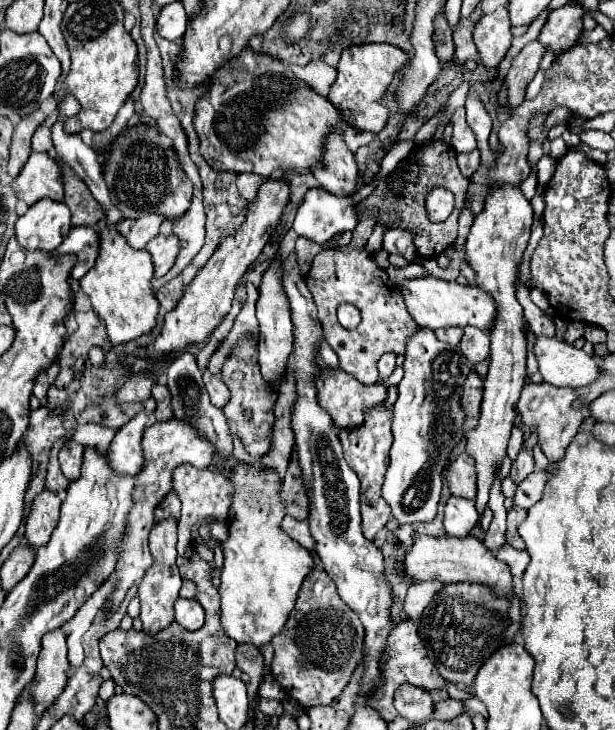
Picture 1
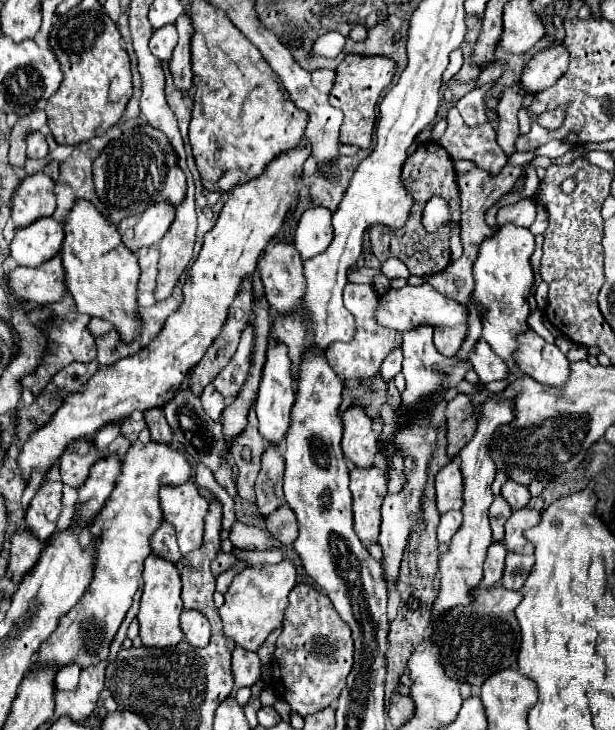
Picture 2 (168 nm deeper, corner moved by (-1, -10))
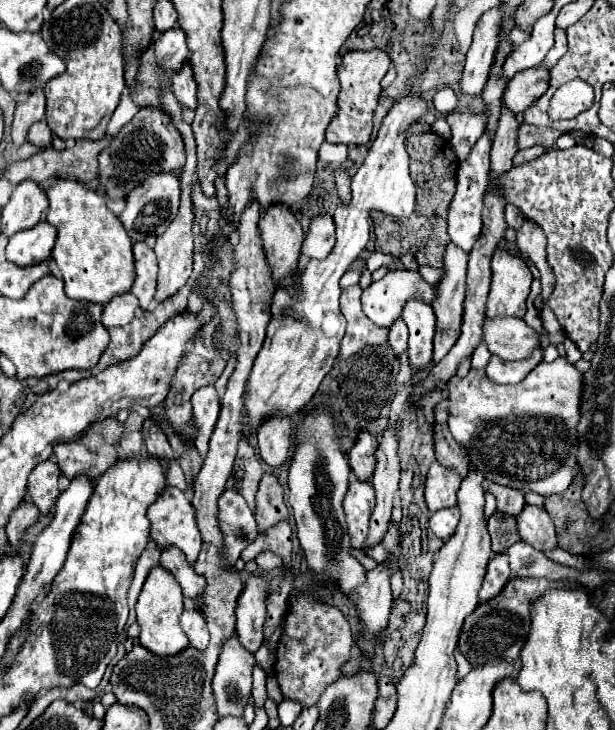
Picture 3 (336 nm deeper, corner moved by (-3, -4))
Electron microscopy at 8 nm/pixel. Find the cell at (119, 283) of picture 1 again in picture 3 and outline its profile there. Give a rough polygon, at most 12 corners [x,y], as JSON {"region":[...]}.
{"region":[[74,177],[44,193],[70,299],[132,287],[132,241]]}

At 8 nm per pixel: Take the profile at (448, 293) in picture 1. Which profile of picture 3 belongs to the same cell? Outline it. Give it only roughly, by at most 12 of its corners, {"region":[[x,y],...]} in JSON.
{"region":[[394,269],[362,291],[362,311],[380,327],[408,299],[434,303],[418,271]]}

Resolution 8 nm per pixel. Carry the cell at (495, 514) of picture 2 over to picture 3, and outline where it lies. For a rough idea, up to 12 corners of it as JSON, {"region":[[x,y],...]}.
{"region":[[494,513],[488,521],[492,555],[520,541],[516,519]]}

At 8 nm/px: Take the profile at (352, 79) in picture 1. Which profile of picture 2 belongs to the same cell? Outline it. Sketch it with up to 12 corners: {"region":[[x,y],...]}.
{"region":[[346,55],[330,105],[340,143],[370,147],[376,103],[396,63]]}

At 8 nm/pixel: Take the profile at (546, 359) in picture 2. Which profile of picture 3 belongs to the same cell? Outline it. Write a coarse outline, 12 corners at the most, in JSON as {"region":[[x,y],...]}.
{"region":[[486,317],[488,351],[504,361],[524,359],[540,343],[516,317]]}

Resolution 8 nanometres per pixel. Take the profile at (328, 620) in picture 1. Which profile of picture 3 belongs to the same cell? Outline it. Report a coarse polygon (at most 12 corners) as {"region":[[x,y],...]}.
{"region":[[308,591],[290,597],[276,651],[284,697],[304,707],[342,675],[350,623]]}

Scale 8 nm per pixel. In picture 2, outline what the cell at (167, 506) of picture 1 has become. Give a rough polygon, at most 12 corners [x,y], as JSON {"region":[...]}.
{"region":[[168,521],[154,531],[150,543],[156,555],[178,563],[176,531]]}

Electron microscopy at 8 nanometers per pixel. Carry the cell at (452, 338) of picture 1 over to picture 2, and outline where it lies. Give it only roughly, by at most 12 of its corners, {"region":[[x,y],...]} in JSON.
{"region":[[436,327],[436,349],[456,355],[466,339],[466,327]]}

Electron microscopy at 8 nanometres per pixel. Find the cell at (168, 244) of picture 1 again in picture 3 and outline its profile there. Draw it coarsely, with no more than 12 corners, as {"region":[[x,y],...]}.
{"region":[[134,243],[130,293],[148,309],[156,291],[158,261],[146,243]]}

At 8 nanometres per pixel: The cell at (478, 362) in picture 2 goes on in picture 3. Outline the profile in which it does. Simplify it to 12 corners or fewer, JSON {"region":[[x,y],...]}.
{"region":[[538,345],[526,359],[492,357],[486,367],[494,383],[520,383],[540,361]]}

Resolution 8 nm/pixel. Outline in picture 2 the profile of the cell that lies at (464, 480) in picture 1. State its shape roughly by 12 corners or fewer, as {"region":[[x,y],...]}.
{"region":[[460,459],[436,475],[440,513],[460,509],[464,479]]}

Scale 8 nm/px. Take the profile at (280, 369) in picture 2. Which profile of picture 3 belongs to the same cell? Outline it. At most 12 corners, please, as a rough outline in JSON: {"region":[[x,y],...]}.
{"region":[[290,419],[264,421],[260,459],[270,467],[288,461]]}

